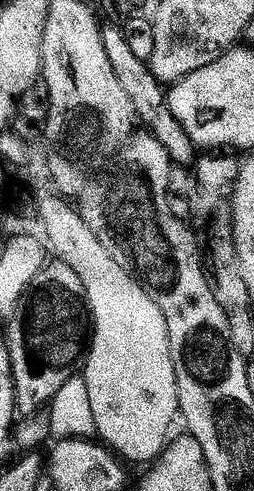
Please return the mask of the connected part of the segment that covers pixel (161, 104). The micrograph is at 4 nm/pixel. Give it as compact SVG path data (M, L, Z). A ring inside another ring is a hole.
M119 26L114 28L105 28L103 30L103 45L106 48L106 55L110 60L110 65L114 68L114 73L117 74L118 81L121 82L122 89L125 90L130 103L134 105L137 120L145 127L149 134L160 141L162 147L171 155L171 159L183 167L188 167L195 162L198 151L195 143L190 141L189 135L182 128L181 122L174 117L174 113L170 112L170 107L167 98L167 92L160 83L159 79L154 77L152 68L147 62L138 59L137 56L130 51L130 47L126 42L123 30Z

